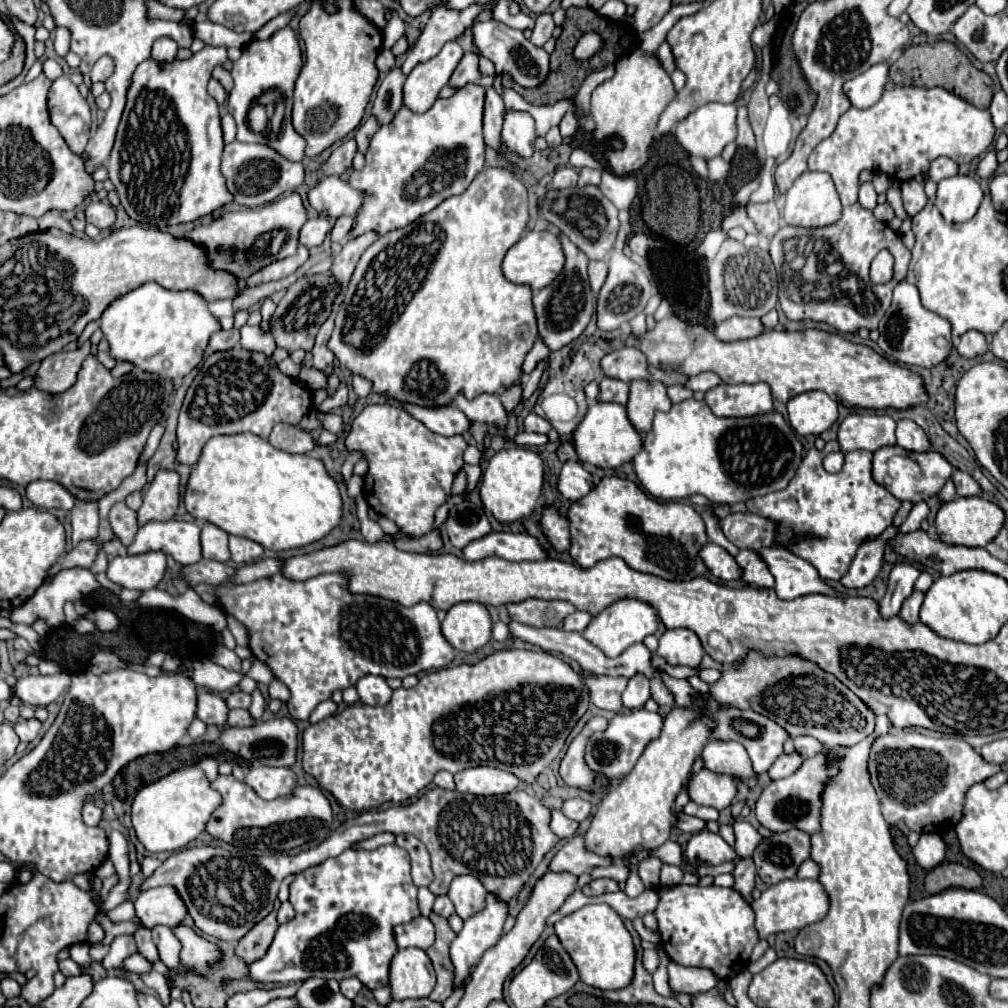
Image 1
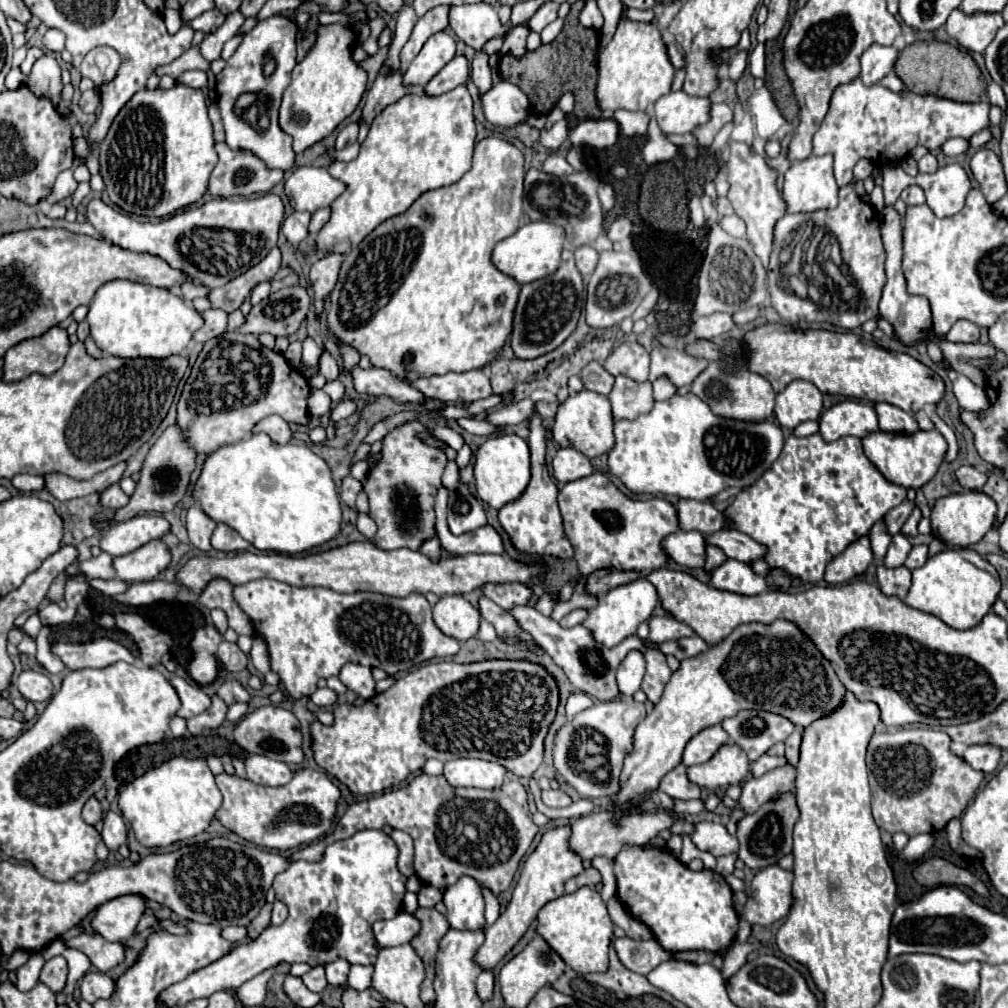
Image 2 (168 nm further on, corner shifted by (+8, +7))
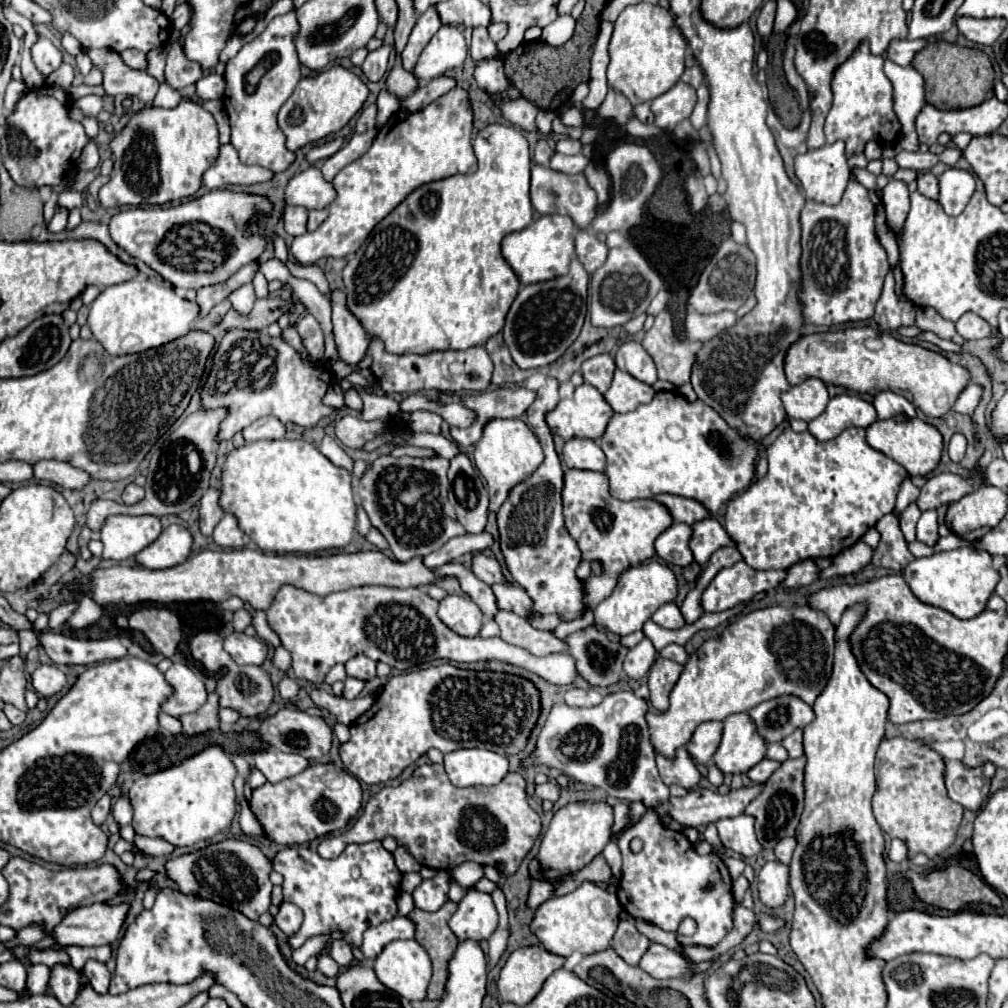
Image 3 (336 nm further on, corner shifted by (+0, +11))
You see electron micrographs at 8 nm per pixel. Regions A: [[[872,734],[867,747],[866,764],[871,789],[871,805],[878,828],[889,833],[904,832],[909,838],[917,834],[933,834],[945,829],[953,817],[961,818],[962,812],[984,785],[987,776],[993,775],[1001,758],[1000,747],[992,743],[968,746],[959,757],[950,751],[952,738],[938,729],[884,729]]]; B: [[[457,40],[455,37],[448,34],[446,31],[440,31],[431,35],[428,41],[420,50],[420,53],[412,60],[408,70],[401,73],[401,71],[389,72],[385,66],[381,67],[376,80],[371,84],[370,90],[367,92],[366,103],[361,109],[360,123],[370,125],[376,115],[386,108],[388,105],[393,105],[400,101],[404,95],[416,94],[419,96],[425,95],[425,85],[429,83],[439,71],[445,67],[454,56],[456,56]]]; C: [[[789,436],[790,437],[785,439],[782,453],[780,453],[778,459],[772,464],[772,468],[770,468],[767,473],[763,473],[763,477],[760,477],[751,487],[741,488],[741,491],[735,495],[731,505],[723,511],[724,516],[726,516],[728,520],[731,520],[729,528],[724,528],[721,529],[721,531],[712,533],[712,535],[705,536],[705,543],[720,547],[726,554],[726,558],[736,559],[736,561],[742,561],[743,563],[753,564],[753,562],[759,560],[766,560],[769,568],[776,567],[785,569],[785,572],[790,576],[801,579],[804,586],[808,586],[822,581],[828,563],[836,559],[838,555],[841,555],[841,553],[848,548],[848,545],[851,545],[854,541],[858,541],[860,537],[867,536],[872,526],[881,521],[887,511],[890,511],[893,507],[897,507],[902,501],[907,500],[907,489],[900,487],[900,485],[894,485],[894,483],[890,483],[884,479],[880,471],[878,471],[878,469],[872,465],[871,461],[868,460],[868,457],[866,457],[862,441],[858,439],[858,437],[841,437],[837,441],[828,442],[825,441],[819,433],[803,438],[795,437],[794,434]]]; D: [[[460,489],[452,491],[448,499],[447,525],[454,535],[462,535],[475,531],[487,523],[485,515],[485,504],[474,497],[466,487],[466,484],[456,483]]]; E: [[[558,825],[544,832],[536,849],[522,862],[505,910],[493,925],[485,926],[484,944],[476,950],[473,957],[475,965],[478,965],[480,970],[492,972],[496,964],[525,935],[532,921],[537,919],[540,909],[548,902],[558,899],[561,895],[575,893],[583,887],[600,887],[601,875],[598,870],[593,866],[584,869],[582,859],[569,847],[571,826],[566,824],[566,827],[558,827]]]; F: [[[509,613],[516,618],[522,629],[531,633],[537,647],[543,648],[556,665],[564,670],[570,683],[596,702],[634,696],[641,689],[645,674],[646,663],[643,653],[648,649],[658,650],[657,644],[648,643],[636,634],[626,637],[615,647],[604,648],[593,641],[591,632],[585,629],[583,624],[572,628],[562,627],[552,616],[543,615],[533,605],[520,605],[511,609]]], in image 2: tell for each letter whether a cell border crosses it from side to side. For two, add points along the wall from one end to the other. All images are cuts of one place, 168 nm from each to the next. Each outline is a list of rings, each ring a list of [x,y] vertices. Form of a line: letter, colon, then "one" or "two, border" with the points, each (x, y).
A: two, border (961, 755), (974, 768), (981, 770), (987, 775)
B: two, border (403, 74), (401, 81), (405, 85), (421, 84), (424, 86)
C: two, border (728, 528), (736, 528), (760, 542), (766, 548), (765, 559)
D: one
E: two, border (585, 869), (572, 876), (564, 884), (565, 893)
F: two, border (642, 653), (636, 649), (632, 650), (618, 666), (616, 685), (620, 696)

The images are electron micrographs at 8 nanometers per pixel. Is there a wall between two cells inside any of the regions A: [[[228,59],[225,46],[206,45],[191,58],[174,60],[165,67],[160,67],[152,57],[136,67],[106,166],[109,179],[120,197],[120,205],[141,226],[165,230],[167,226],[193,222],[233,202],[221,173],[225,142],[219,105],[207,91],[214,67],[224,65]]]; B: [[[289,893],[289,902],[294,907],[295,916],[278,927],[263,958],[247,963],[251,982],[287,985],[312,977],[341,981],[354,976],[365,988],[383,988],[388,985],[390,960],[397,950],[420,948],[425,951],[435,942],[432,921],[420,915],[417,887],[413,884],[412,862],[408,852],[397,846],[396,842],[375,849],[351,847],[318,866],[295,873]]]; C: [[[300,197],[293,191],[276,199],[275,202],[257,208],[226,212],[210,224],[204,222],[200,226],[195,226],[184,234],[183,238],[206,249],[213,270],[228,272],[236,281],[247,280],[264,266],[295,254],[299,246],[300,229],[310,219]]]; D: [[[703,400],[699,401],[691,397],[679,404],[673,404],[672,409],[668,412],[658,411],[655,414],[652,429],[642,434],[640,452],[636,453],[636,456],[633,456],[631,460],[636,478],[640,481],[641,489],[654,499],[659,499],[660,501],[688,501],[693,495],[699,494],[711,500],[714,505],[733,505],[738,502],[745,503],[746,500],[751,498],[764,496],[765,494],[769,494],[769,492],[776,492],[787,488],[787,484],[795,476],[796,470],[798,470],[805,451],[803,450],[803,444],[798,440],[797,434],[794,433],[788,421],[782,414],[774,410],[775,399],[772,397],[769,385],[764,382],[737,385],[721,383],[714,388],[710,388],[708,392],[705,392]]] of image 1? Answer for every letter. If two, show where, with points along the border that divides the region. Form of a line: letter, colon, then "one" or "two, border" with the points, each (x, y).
A: one
B: two, border (421, 915), (417, 915), (408, 921), (400, 922), (392, 930), (393, 940), (399, 948)
C: one
D: two, border (705, 400), (705, 403), (711, 410), (719, 416), (746, 417), (774, 411)

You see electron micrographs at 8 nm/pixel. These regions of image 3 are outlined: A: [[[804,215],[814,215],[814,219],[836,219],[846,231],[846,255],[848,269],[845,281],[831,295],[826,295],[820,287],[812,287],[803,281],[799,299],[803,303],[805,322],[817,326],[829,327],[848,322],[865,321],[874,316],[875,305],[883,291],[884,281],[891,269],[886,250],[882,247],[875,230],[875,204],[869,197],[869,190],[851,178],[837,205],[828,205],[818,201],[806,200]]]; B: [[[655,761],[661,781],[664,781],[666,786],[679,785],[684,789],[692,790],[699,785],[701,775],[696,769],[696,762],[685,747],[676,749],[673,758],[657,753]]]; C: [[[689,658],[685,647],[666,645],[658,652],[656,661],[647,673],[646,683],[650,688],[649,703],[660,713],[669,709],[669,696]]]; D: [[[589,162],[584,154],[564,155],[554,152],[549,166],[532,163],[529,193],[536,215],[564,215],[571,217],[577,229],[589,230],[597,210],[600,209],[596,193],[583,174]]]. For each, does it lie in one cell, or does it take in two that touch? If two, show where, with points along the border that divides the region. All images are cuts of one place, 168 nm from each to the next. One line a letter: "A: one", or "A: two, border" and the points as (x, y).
A: one
B: one
C: two, border (658, 655), (675, 660), (682, 666)
D: two, border (549, 165), (554, 170), (560, 172), (582, 174)

